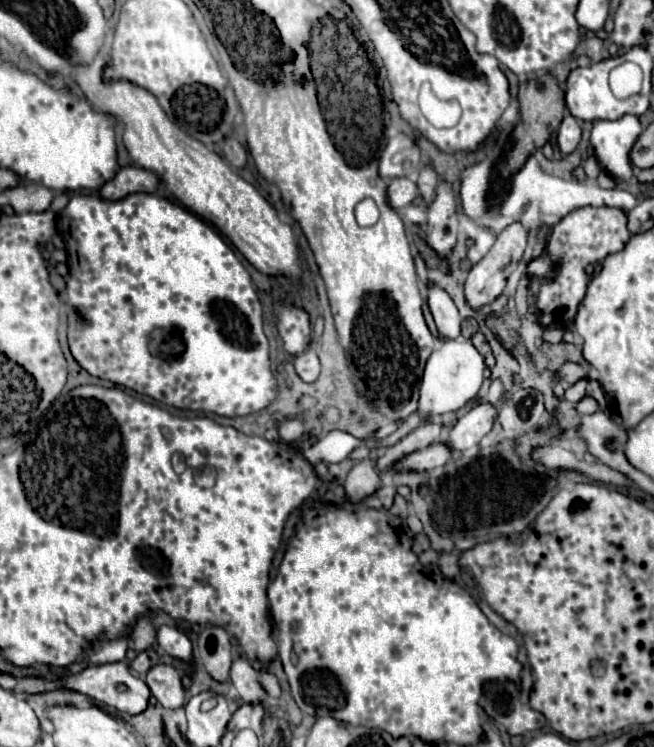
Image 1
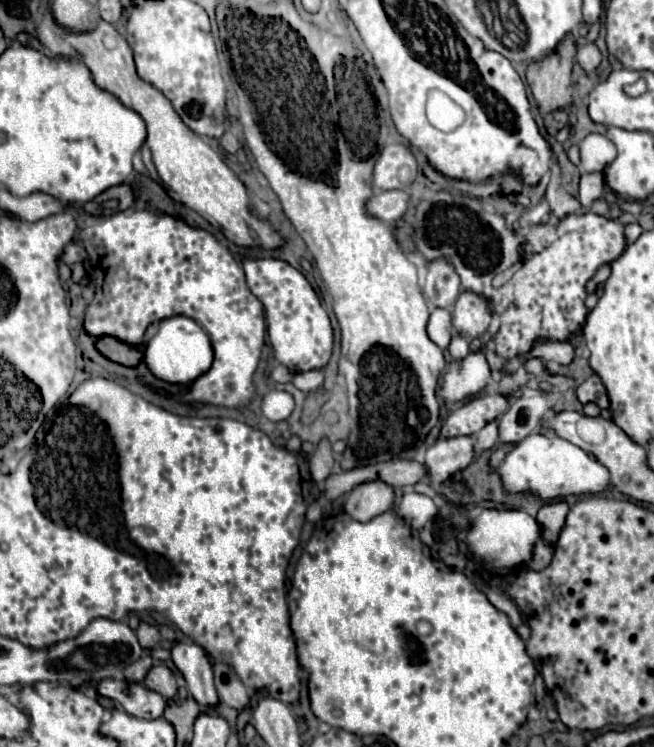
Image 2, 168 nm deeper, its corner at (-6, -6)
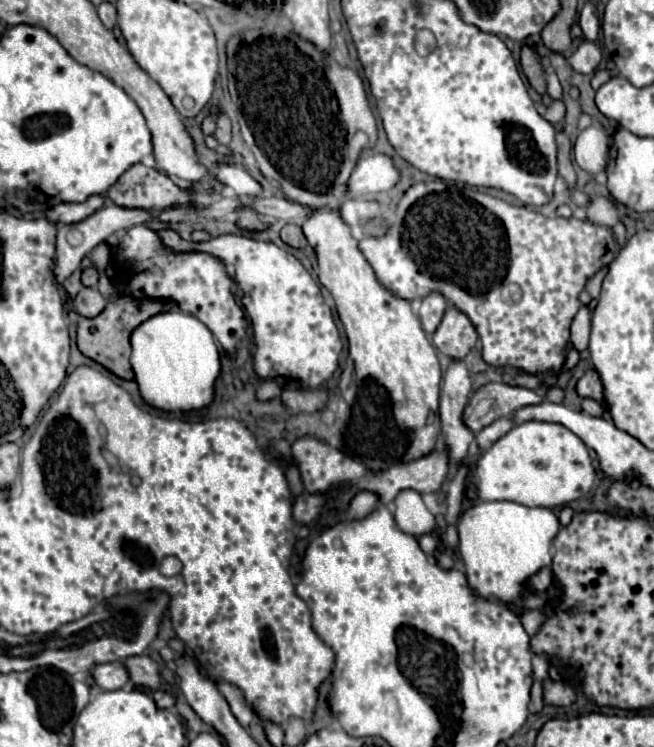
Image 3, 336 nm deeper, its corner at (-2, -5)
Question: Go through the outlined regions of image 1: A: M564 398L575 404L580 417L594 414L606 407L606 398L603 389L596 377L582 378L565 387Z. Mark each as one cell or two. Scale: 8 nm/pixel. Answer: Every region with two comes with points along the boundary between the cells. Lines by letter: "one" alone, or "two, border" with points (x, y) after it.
A: two, border (575, 404), (588, 395), (594, 398), (601, 407)

